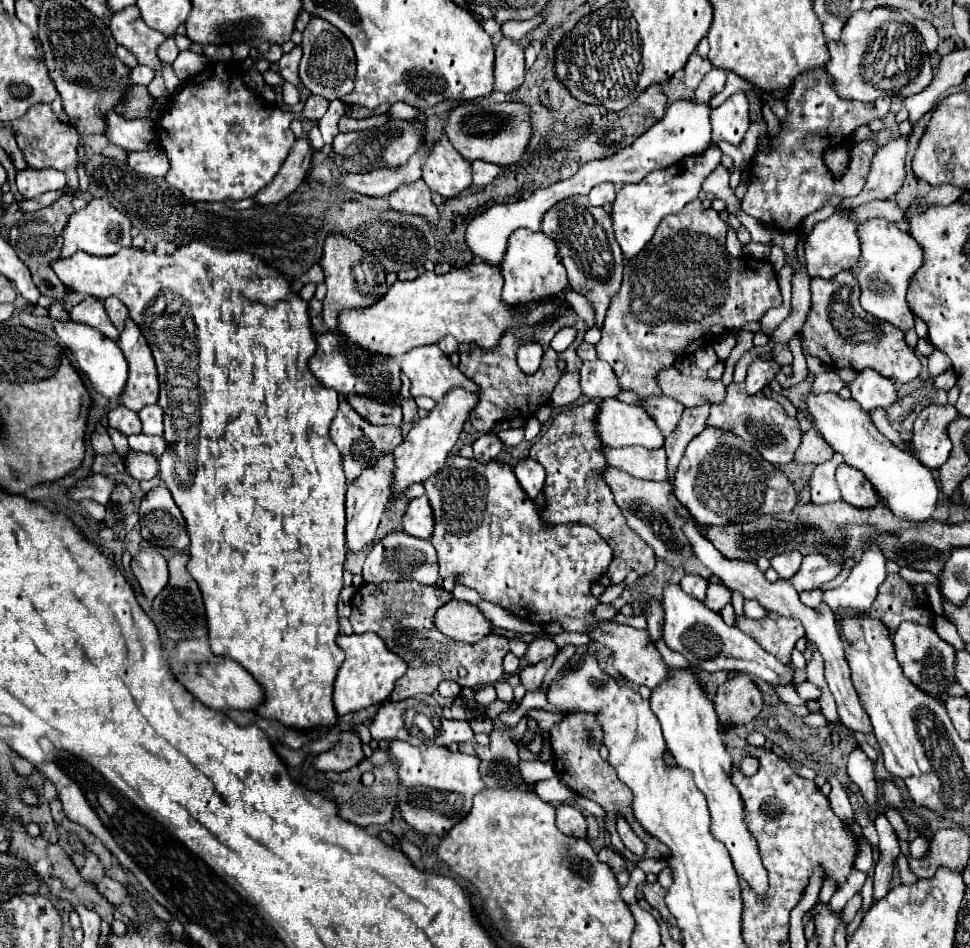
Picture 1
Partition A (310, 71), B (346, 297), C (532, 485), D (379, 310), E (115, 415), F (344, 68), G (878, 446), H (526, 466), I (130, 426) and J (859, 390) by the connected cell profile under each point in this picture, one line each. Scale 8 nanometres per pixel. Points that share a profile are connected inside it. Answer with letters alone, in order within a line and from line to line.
A F
B
C H
D
E I
G
J

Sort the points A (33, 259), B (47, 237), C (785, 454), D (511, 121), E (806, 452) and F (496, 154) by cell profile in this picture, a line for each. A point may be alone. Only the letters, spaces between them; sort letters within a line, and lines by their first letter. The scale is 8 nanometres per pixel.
A B
C
D F
E

